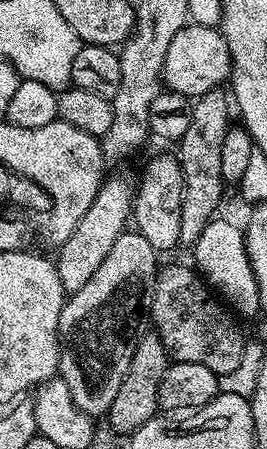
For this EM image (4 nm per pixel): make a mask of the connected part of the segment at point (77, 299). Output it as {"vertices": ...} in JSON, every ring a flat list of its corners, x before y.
{"vertices":[[138,232,120,234,101,268,76,294,63,303,59,321,59,373,69,384,73,402,81,412,106,415,121,389,121,380,129,372,129,360,139,338,148,329,151,297,155,295,155,277,161,269,157,252]]}

